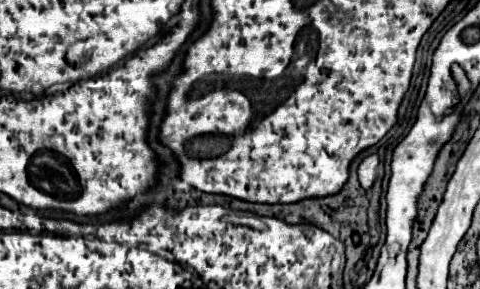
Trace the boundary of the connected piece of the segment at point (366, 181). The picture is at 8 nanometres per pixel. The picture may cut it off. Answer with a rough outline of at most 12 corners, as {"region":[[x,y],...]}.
{"region":[[367,155],[359,167],[359,183],[371,189],[375,181],[377,155]]}

